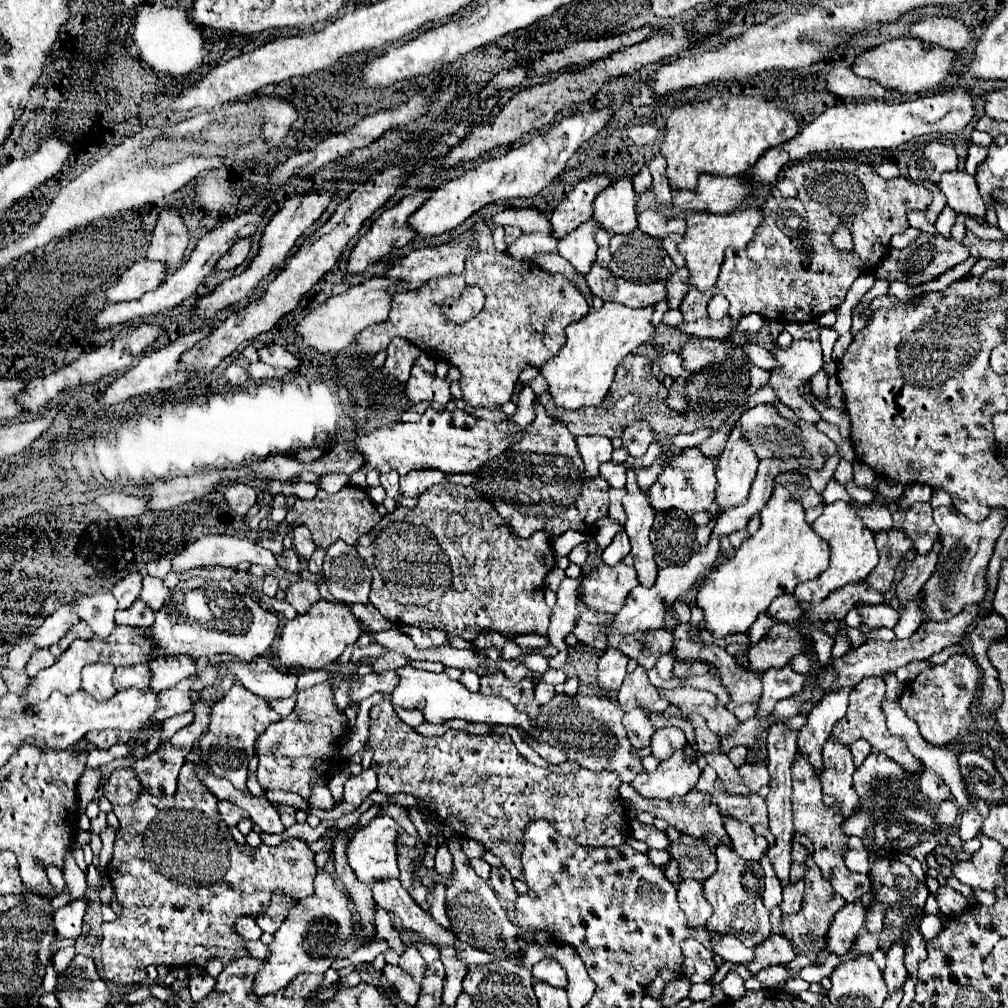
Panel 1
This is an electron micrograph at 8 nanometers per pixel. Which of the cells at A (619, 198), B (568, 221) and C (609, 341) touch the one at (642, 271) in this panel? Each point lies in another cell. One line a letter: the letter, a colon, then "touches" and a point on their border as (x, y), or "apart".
A: touches (624, 234)
B: apart
C: apart

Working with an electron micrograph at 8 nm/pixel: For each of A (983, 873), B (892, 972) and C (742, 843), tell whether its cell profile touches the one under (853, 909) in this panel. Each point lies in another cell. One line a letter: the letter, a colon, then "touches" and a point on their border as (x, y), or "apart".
A: apart
B: apart
C: apart

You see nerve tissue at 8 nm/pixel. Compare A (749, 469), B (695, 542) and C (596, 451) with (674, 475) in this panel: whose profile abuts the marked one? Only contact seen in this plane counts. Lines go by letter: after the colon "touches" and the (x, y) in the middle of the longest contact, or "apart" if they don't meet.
A: touches (716, 487)
B: touches (685, 513)
C: apart

